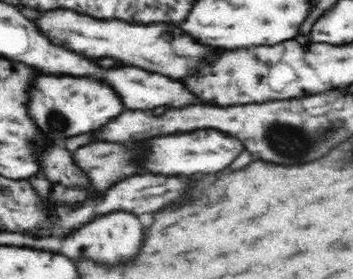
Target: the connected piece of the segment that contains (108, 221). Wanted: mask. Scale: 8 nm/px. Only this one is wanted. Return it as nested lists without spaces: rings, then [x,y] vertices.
[[[112,210],[110,213],[96,217],[83,229],[76,231],[76,237],[66,237],[64,241],[44,241],[44,245],[32,245],[34,249],[46,249],[46,251],[58,251],[68,257],[76,253],[76,249],[84,249],[84,253],[92,253],[92,257],[104,257],[104,261],[116,261],[116,257],[128,257],[126,253],[132,253],[136,245],[140,243],[140,229],[142,223],[136,212],[132,210]]]

